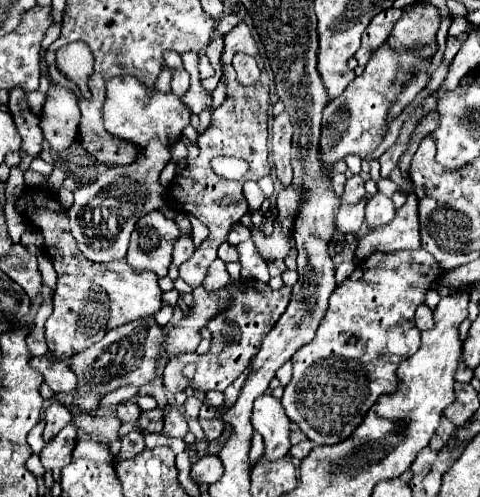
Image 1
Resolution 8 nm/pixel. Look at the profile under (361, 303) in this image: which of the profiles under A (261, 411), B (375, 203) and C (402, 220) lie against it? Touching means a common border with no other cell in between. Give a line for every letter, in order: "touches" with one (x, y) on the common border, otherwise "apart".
A: touches (285, 412)
B: apart
C: touches (391, 251)

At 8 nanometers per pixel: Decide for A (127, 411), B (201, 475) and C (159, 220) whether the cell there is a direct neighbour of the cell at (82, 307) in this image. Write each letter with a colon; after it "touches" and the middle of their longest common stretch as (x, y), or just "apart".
A: apart
B: apart
C: touches (141, 269)

